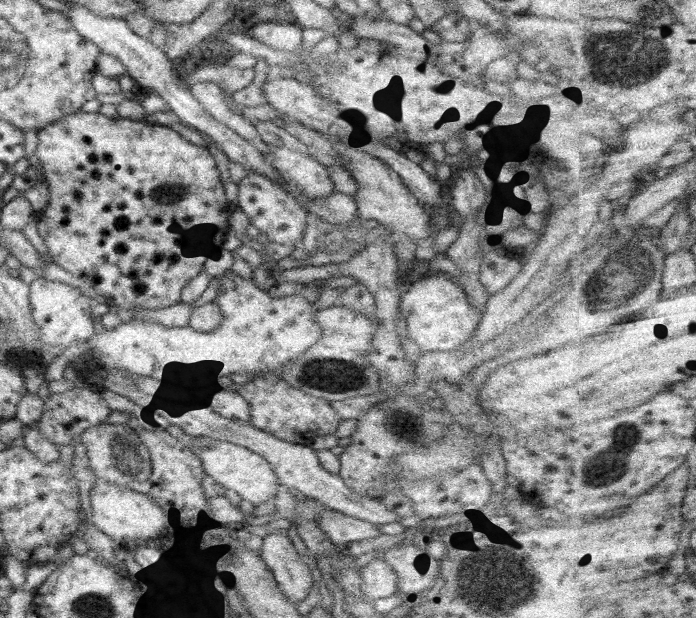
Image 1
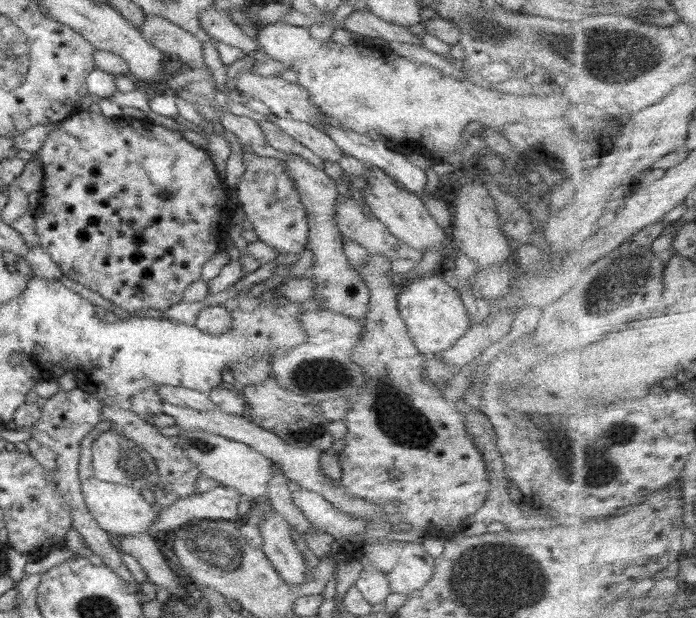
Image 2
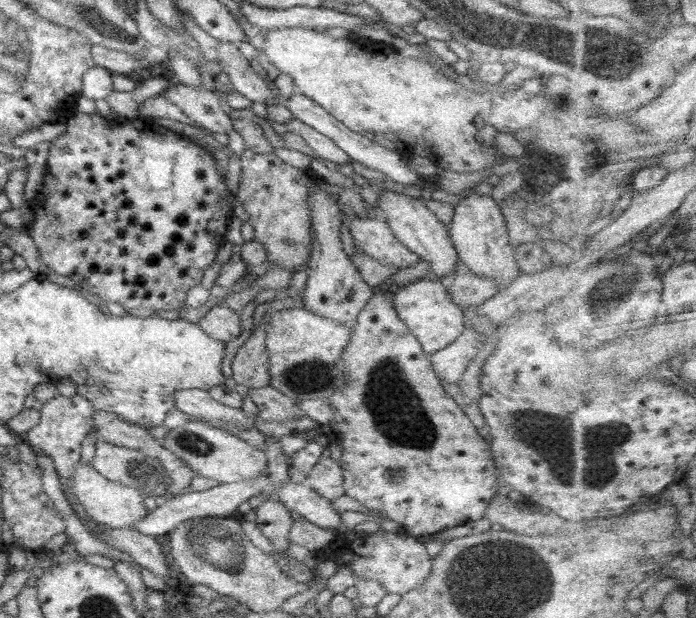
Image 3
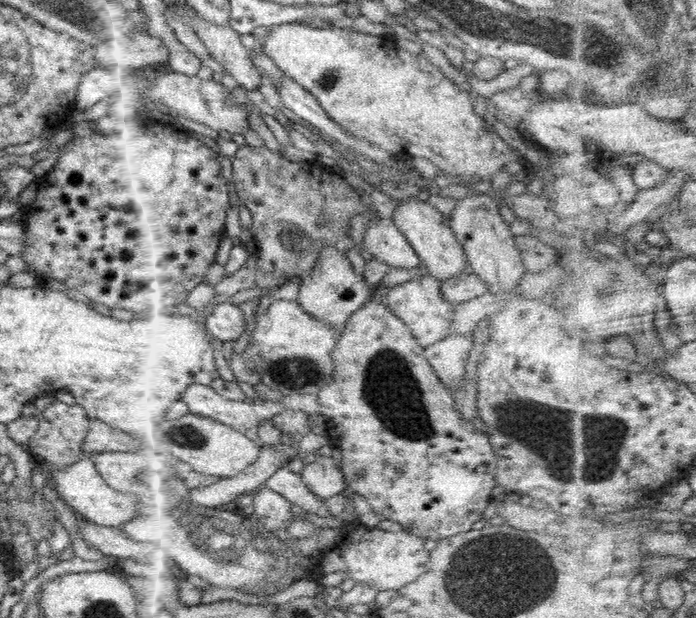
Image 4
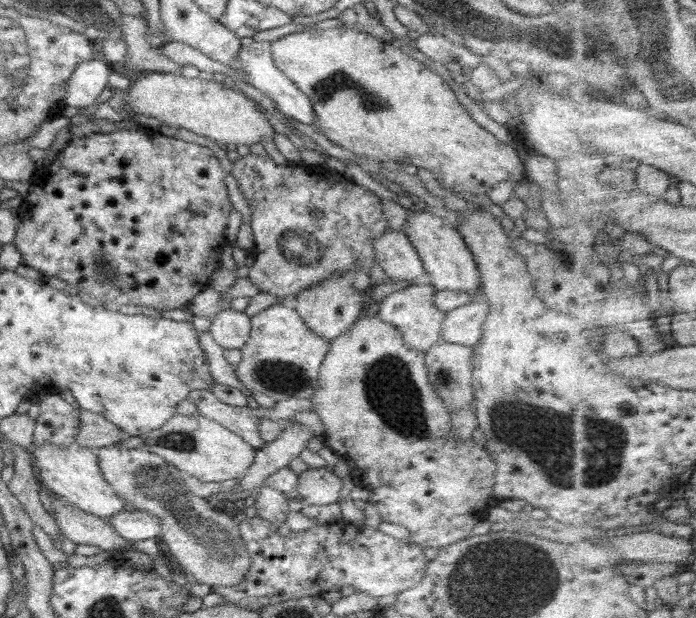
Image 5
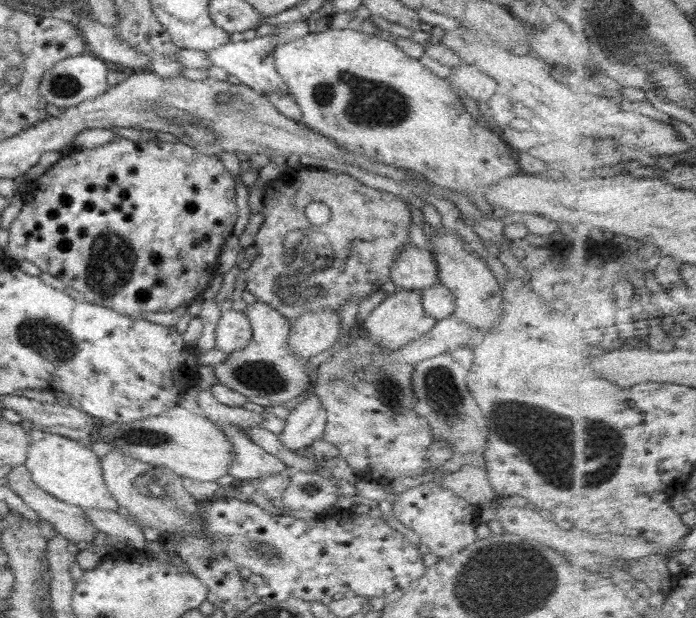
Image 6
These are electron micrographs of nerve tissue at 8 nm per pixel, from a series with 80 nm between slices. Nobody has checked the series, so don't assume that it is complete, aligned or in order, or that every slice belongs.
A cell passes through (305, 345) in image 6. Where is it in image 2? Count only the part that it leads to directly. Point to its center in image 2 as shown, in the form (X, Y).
(338, 287)

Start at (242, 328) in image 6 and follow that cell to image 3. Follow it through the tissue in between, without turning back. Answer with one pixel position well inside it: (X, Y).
(223, 325)

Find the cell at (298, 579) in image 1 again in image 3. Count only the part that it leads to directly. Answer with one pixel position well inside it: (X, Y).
(275, 521)

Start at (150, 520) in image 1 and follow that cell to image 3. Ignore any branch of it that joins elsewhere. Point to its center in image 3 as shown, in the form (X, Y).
(116, 506)

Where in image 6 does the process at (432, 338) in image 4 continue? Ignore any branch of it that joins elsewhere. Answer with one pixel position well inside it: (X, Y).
(401, 318)

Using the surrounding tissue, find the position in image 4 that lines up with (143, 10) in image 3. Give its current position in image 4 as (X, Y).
(142, 5)

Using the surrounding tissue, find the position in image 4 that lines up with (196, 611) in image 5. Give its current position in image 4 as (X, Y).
(195, 606)

